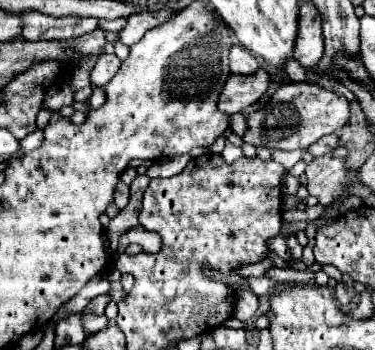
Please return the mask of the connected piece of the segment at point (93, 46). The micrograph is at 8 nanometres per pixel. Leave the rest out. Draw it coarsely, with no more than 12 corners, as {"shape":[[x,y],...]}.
{"shape":[[100,28],[62,42],[86,56],[102,54],[106,38]]}

